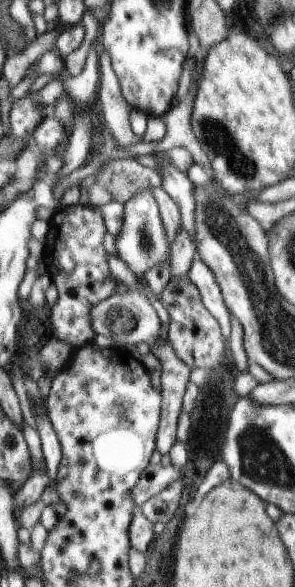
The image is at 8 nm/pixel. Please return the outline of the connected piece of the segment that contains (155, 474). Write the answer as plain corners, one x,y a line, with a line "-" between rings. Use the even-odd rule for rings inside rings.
174,464
168,466
148,465
142,472
138,485
132,489
132,497
134,497
134,503
138,510
146,501
150,501
154,494
160,493
170,484
180,481
182,479
180,468

